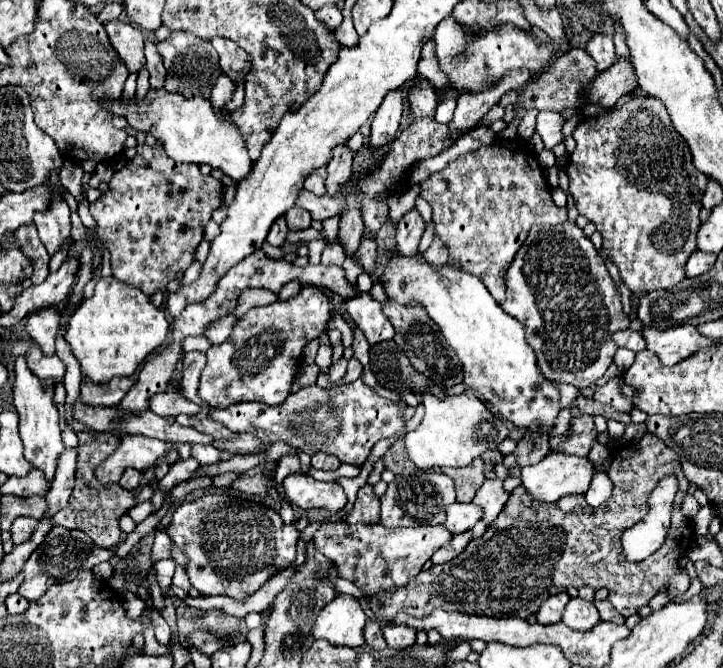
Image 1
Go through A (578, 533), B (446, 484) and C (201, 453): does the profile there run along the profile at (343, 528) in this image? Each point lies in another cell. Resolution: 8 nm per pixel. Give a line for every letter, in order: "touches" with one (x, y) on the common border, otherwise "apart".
A: touches (396, 587)
B: touches (409, 526)
C: apart

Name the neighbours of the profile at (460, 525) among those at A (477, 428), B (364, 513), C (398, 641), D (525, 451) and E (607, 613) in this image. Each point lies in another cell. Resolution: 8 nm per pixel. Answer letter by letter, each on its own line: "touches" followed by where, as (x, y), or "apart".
A: apart
B: apart
C: apart
D: apart
E: apart

